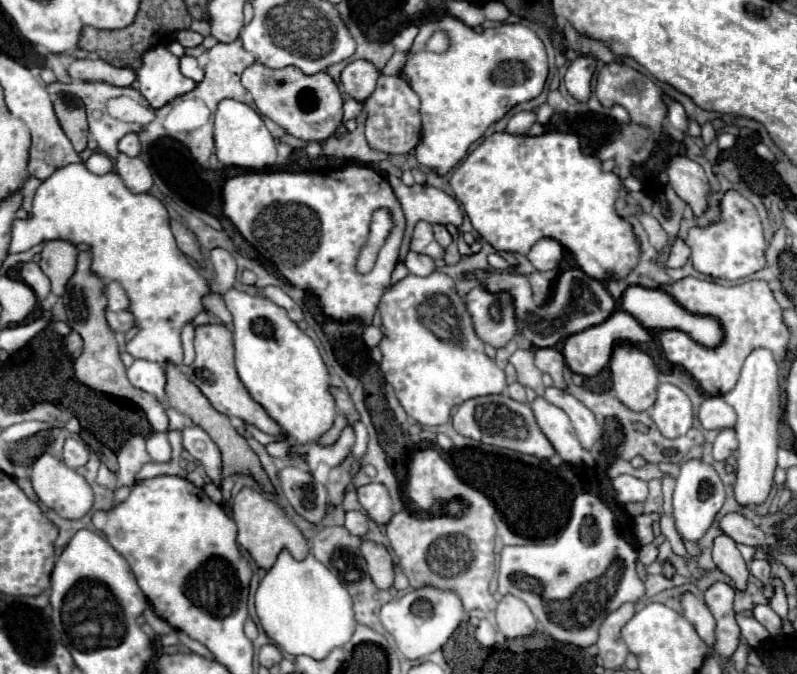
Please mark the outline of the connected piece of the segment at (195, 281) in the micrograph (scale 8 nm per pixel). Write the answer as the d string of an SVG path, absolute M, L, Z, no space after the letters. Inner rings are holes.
M68 164L56 170L50 178L46 178L34 196L32 214L28 220L14 220L12 224L12 242L10 252L24 252L36 244L48 240L66 240L70 244L88 244L92 252L92 272L100 280L118 282L130 300L128 312L134 316L134 326L138 334L128 342L126 352L134 358L150 360L150 362L172 362L182 364L182 342L180 330L186 322L190 322L202 306L204 294L210 290L208 282L190 266L188 258L180 252L176 238L170 230L170 216L164 204L150 194L132 194L124 188L124 182L116 172L108 172L104 176L96 176L86 170L84 164Z

